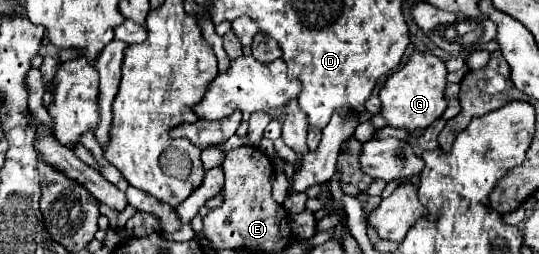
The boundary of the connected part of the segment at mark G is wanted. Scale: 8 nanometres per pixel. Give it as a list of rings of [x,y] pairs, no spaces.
[[[414,52],[400,70],[388,76],[386,84],[378,94],[382,102],[380,114],[384,116],[386,124],[396,130],[416,132],[428,128],[434,120],[438,120],[446,110],[446,100],[444,100],[446,74],[448,70],[440,58],[428,52]]]

